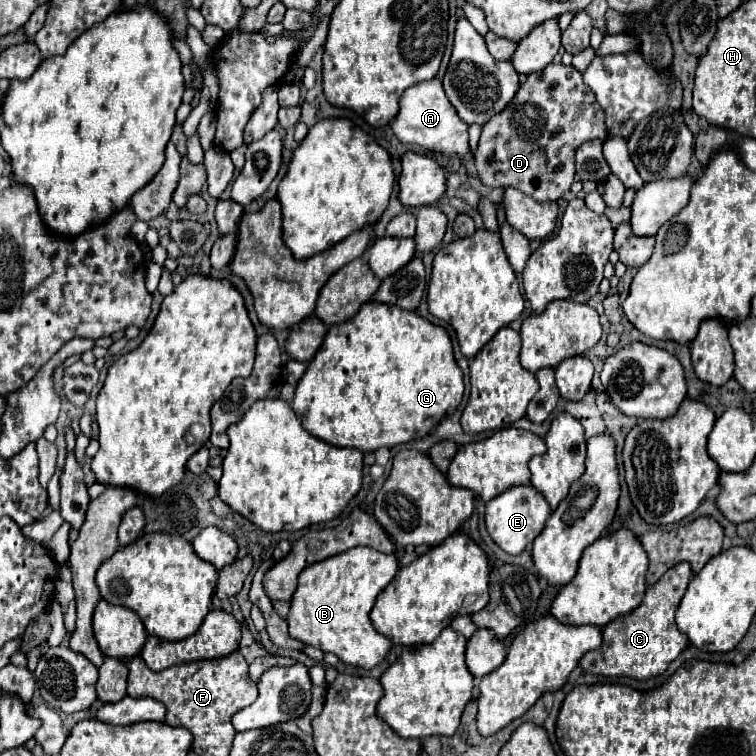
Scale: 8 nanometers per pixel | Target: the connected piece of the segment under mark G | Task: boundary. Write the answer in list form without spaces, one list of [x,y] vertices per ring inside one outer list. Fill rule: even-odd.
[[[366,302],[366,306],[360,308],[360,312],[352,318],[346,320],[342,324],[334,324],[328,328],[328,334],[320,346],[320,350],[316,352],[316,356],[312,358],[312,362],[308,364],[304,376],[300,378],[298,386],[296,386],[296,394],[292,400],[292,408],[296,412],[296,416],[300,418],[302,426],[312,434],[318,436],[320,440],[332,444],[332,446],[342,446],[342,448],[356,448],[362,452],[376,452],[378,448],[386,446],[398,446],[398,444],[406,444],[412,440],[420,440],[424,438],[432,426],[436,426],[444,414],[452,408],[458,408],[462,402],[462,394],[464,394],[464,384],[462,384],[462,372],[454,360],[454,352],[452,352],[452,342],[448,332],[442,326],[430,324],[428,320],[424,320],[422,316],[418,316],[416,312],[406,312],[398,306],[390,306],[390,304],[376,304],[376,302]]]

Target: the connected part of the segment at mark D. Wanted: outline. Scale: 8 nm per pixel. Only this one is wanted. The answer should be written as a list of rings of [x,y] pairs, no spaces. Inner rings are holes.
[[[548,64],[520,86],[514,102],[494,116],[482,130],[474,156],[478,176],[488,186],[518,188],[534,200],[558,200],[574,182],[574,152],[586,140],[606,140],[602,108],[572,66]]]

